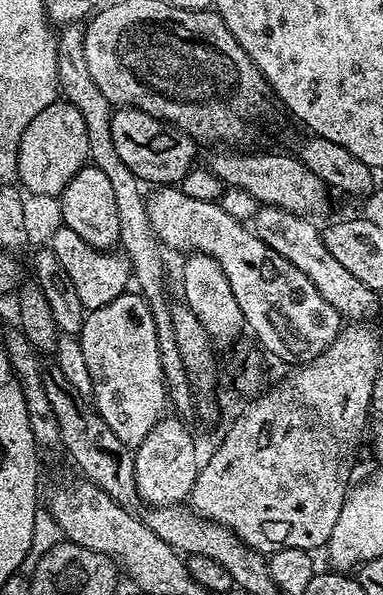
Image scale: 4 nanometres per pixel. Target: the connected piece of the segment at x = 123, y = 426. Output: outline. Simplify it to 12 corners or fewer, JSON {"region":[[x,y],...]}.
{"region":[[151,308],[86,313],[92,405],[136,448],[167,410]]}

